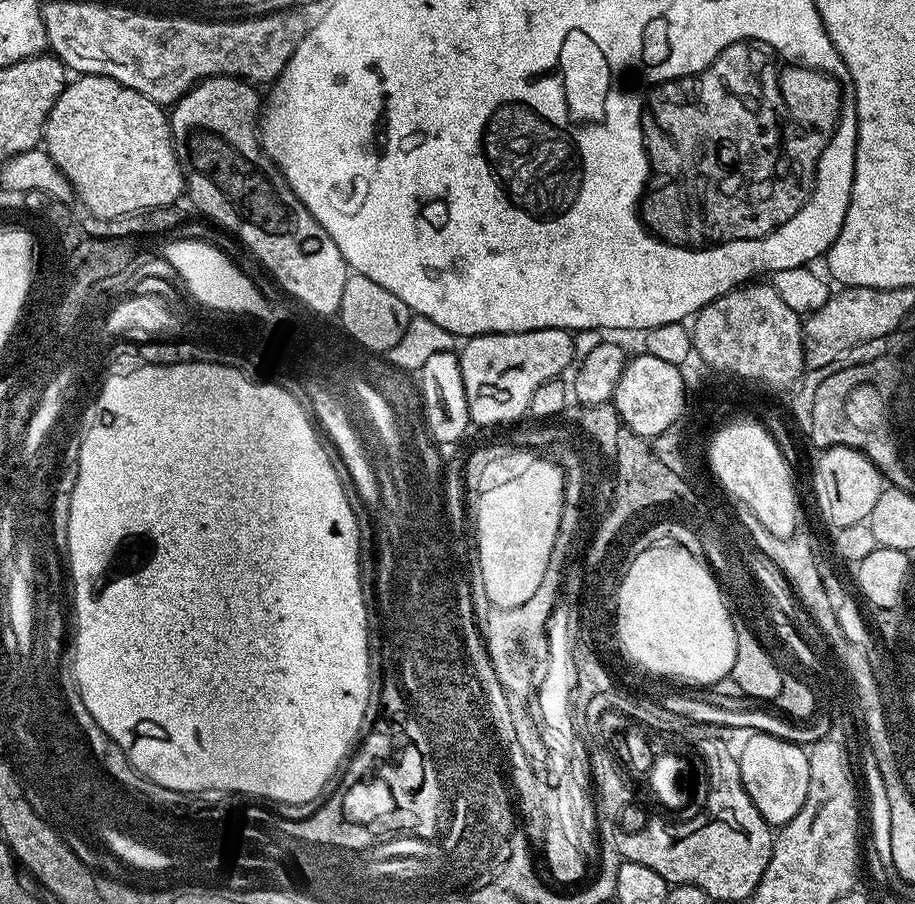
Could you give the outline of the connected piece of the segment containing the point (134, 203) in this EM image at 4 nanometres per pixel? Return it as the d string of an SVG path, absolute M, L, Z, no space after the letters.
M83 74L75 77L76 81L65 83L62 94L54 102L50 110L47 122L44 123L44 135L42 137L42 148L48 152L57 169L65 175L72 184L74 196L92 211L91 215L97 220L109 220L122 214L131 212L143 212L145 208L166 208L177 203L179 196L183 197L186 192L184 174L180 170L180 163L176 161L176 148L172 144L172 128L168 124L169 113L159 104L155 104L150 98L138 94L138 90L124 88L122 82L114 82L114 78L105 76L86 76Z

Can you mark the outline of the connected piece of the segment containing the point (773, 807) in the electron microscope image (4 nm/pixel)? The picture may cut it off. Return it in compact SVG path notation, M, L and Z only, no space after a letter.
M757 731L750 737L739 764L746 794L767 824L786 825L790 818L794 818L794 814L798 814L798 810L802 810L810 786L810 762L803 747L800 749L798 745L791 744L784 736Z

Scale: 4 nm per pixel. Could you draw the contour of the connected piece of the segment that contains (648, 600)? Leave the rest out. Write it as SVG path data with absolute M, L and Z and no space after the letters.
M657 546L645 550L634 559L630 570L626 570L626 576L622 578L621 586L617 589L618 610L616 615L622 619L623 642L618 644L619 651L626 652L630 659L640 668L645 668L648 672L653 672L656 676L669 676L672 680L685 680L691 686L713 686L720 680L727 680L736 664L738 657L738 647L735 640L733 613L730 605L724 598L724 593L720 591L720 584L708 569L707 563L699 555L688 552L686 549L677 546Z

